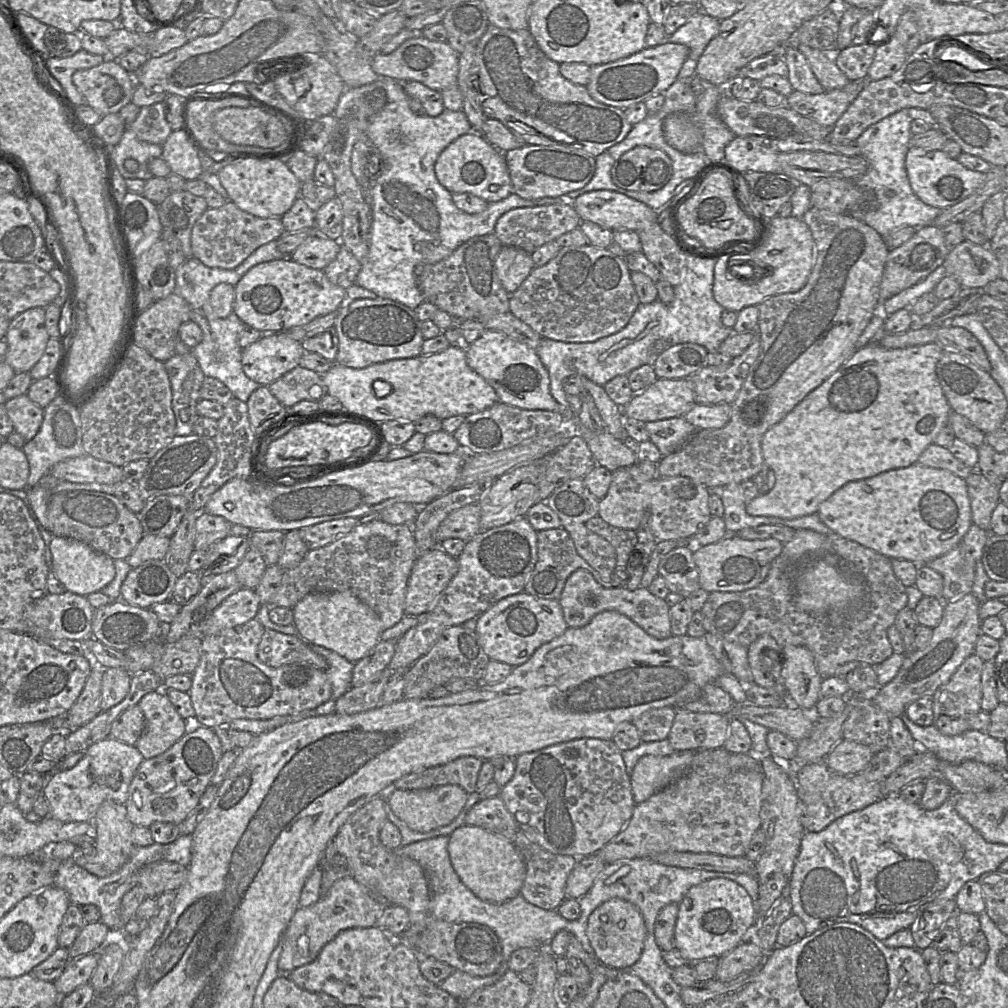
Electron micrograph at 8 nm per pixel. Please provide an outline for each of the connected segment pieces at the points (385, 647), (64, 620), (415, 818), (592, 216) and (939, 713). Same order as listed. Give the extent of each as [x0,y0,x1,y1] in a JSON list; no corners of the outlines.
[[351,640,396,687],[24,591,95,641],[387,785,468,833],[573,190,657,232],[932,654,984,736]]

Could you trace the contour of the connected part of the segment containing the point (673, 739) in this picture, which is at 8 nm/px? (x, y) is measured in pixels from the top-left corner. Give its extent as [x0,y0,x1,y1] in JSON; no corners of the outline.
[667,709,731,751]

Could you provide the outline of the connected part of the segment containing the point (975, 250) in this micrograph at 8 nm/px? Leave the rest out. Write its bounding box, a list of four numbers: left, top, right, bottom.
[942,240,1000,289]

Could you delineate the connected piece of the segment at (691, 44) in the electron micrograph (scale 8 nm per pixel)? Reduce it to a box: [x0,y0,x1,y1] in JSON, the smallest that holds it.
[667,11,720,79]

